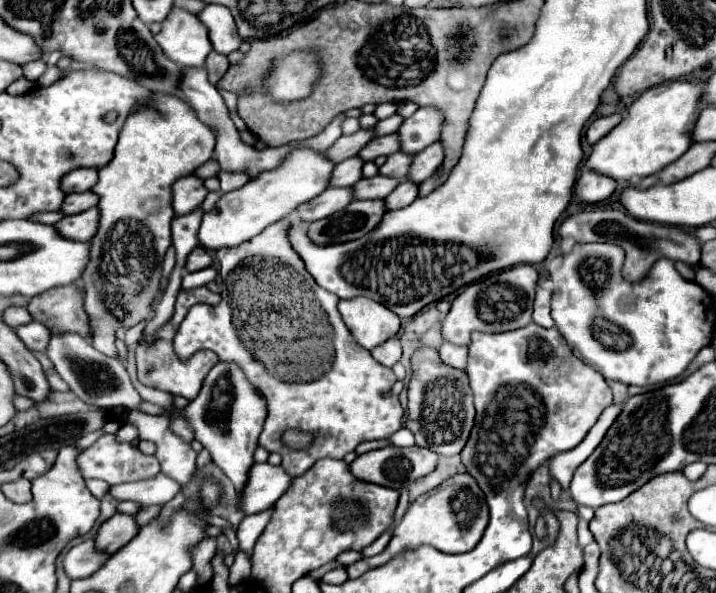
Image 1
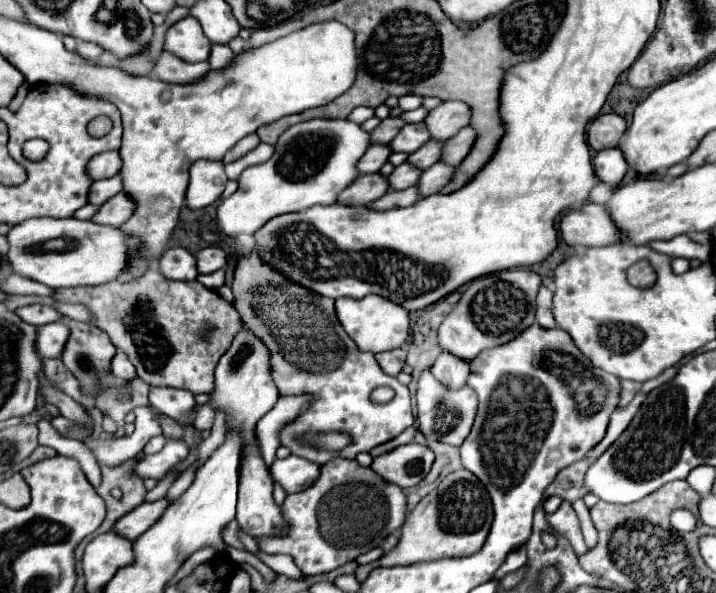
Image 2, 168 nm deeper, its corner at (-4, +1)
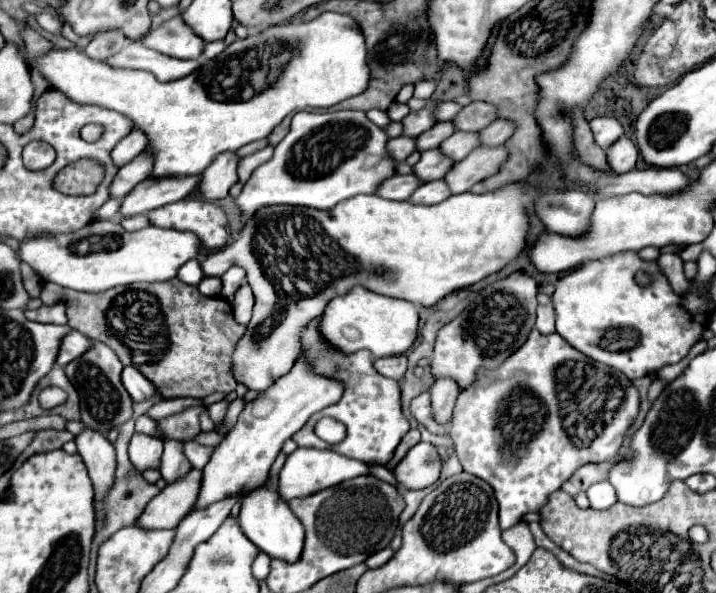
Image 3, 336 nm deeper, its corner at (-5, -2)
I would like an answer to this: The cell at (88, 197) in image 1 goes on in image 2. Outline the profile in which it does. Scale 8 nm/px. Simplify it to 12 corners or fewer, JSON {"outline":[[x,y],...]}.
{"outline":[[121,175],[95,181],[89,203],[103,205],[123,191]]}

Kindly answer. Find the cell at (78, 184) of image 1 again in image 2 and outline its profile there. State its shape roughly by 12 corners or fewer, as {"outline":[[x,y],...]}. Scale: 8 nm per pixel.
{"outline":[[105,151],[89,161],[87,173],[99,181],[119,173],[119,151]]}

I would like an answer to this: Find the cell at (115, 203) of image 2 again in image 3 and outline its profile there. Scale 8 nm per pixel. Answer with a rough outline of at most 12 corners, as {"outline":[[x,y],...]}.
{"outline":[[200,176],[148,178],[122,200],[118,218],[186,198]]}

